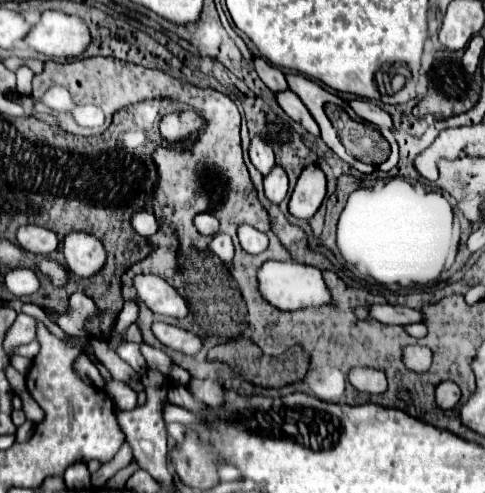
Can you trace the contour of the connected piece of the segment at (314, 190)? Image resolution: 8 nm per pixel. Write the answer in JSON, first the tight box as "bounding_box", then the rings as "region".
{"bounding_box":[288,166,326,220],"region":[[[310,166],[298,178],[288,210],[296,220],[310,220],[324,202],[324,196],[326,196],[326,178],[320,168]]]}

